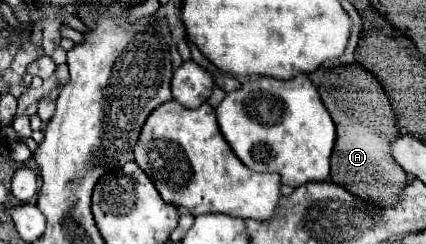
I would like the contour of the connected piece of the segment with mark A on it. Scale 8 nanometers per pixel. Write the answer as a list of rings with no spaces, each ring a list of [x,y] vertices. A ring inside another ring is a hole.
[[[359,63],[339,65],[333,69],[319,67],[309,77],[319,89],[321,99],[337,127],[337,141],[331,155],[331,181],[363,201],[381,207],[397,205],[401,191],[407,185],[407,175],[391,155],[391,143],[399,137],[399,129],[391,101],[381,83]]]

